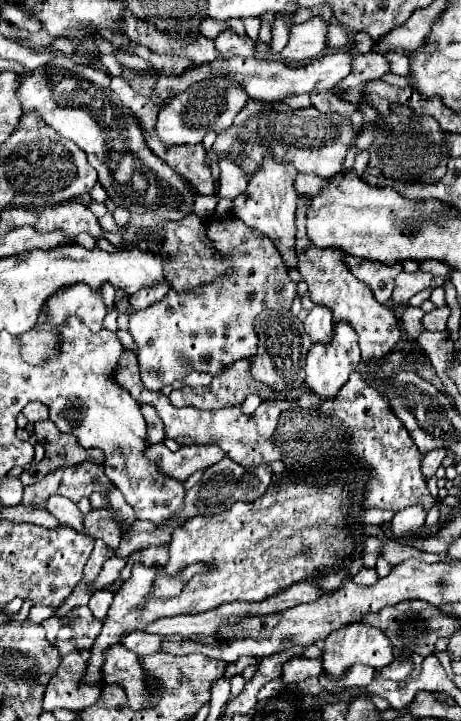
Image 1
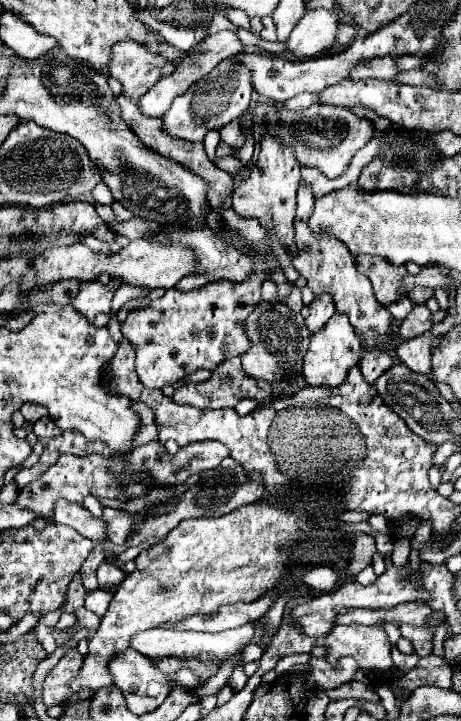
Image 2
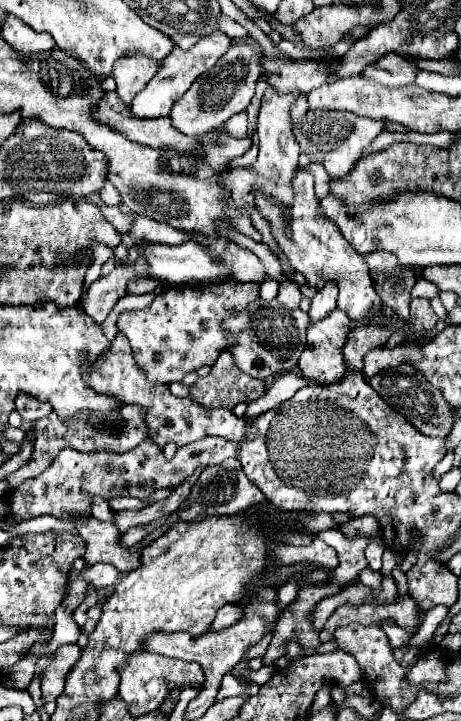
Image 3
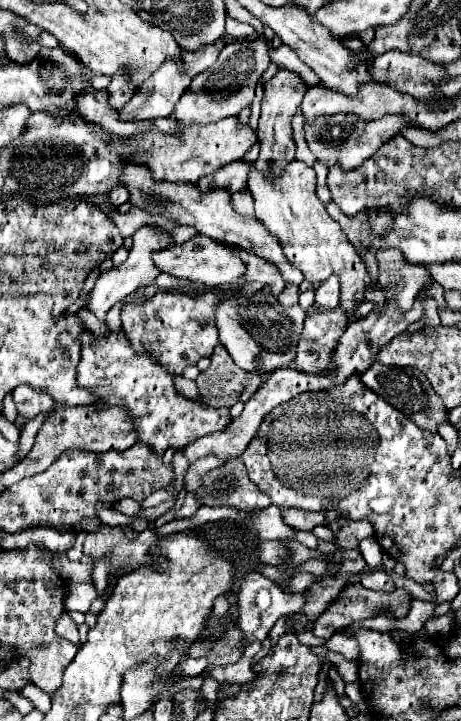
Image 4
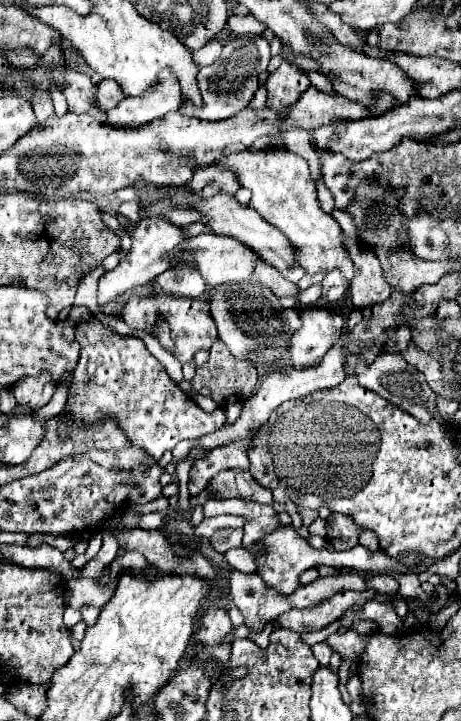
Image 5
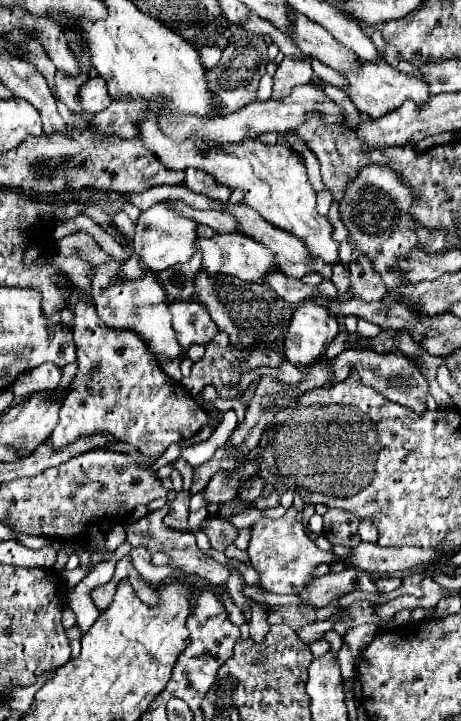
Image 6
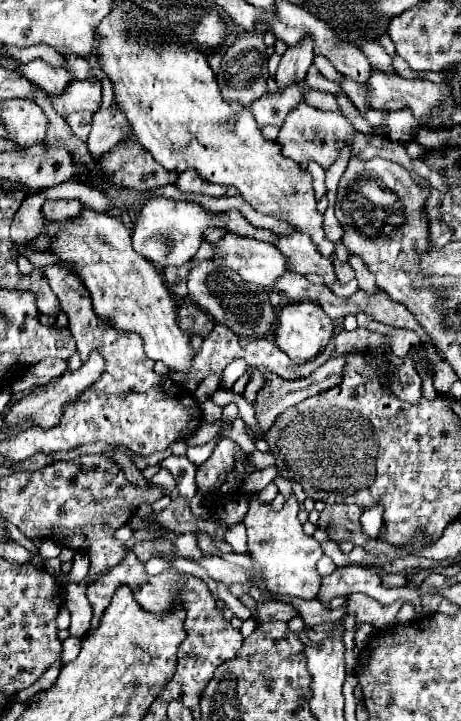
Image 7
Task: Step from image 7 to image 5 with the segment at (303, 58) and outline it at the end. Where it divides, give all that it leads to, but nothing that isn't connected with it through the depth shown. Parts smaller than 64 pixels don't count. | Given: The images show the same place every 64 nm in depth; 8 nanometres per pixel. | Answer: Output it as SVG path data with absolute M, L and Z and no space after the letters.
M284 60L278 66L278 70L270 74L266 80L266 92L268 92L266 106L284 116L286 110L300 100L300 96L308 90L308 86L310 86L308 76Z

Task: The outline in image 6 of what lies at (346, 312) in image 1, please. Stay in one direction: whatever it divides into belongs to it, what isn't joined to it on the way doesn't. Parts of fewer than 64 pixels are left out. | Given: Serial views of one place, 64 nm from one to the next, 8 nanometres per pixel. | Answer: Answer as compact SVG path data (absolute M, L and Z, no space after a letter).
M148 116L146 120L140 122L140 140L148 148L152 148L152 152L156 152L156 156L164 166L172 170L186 170L194 166L198 170L212 172L212 176L216 176L220 184L244 190L246 192L244 202L254 210L258 210L260 216L264 216L270 224L300 238L306 244L310 258L320 258L326 264L340 262L338 242L334 242L332 238L334 228L328 222L328 218L316 212L316 192L308 182L304 160L298 154L294 154L284 142L270 146L262 144L260 140L244 140L244 144L216 148L216 152L208 152L208 156L204 156L196 150L196 146L190 140L176 144L174 140L164 136L156 120L158 116Z

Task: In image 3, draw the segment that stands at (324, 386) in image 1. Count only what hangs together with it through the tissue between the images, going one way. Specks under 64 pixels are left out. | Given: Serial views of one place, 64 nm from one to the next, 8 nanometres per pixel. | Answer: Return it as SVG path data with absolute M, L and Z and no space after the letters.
M340 310L330 312L324 320L316 322L308 328L308 336L306 336L308 342L306 342L306 348L298 362L304 378L314 380L316 384L334 384L334 382L340 382L348 374L342 348L348 342L350 330L352 330L352 320L348 320L348 316L344 316L344 312L340 312Z

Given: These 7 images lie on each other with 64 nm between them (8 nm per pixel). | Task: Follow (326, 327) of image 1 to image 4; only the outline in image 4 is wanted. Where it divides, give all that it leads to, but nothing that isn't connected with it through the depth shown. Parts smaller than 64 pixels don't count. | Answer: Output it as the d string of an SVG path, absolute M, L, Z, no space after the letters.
M330 276L316 290L314 306L318 306L320 310L334 310L338 306L338 300L340 300L340 294L338 292L340 292L340 282L336 280L336 276Z

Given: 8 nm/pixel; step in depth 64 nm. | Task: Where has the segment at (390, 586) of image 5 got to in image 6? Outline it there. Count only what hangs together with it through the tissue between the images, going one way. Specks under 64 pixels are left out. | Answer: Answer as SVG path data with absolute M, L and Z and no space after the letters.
M378 576L374 584L380 592L392 592L402 584L402 580L398 576Z

